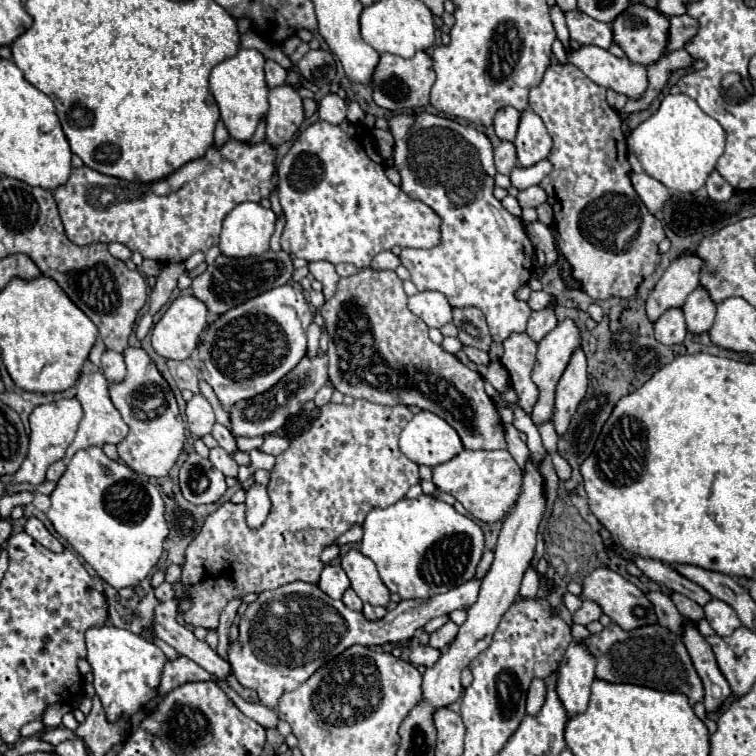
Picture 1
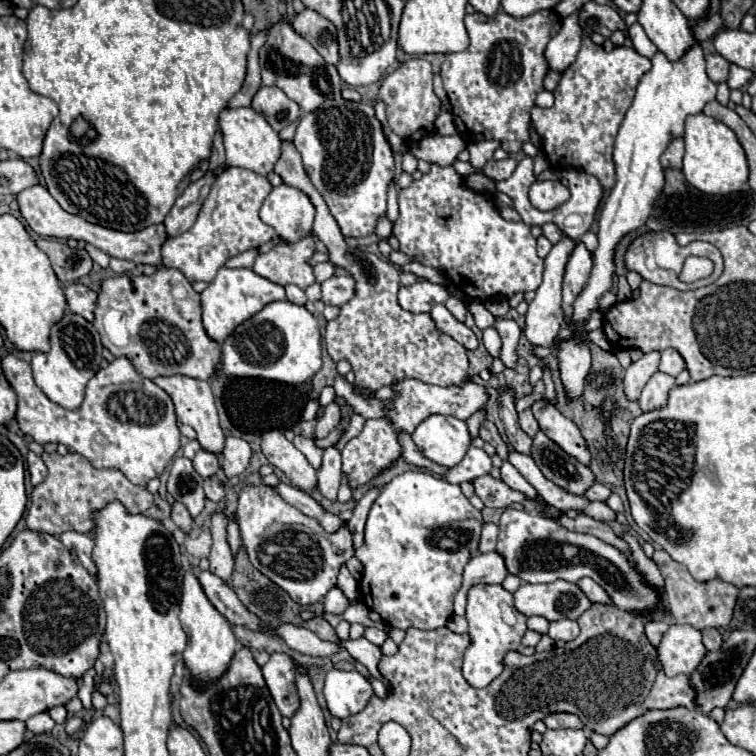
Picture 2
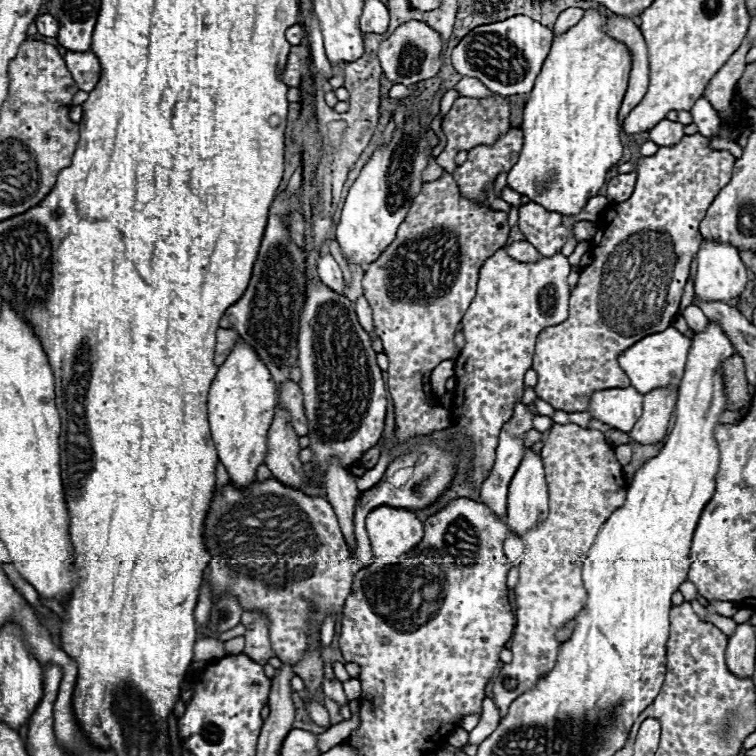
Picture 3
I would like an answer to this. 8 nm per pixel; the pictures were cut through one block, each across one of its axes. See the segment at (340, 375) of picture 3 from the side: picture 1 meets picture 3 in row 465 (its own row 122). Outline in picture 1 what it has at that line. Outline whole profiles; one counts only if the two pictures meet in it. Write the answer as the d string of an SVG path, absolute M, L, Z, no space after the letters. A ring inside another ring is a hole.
M318 120L298 134L278 166L278 194L286 214L286 226L280 238L282 250L306 262L348 262L356 268L366 268L378 252L390 250L392 246L432 248L440 240L440 218L436 212L424 202L406 196L386 178L384 158L378 154L372 134L348 120L336 126Z

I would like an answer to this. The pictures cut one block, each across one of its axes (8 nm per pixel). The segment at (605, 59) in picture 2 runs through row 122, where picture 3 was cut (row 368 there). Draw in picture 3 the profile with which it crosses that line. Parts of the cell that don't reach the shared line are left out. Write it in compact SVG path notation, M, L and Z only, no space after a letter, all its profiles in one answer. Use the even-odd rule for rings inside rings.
M734 90L730 108L720 112L720 116L722 124L714 136L684 136L674 146L660 146L656 154L642 156L638 160L638 180L632 196L626 202L610 206L610 210L606 210L600 218L598 232L592 238L592 262L582 268L578 286L570 296L570 316L556 326L544 328L536 340L532 368L538 372L538 384L534 390L538 398L546 400L556 410L584 412L590 396L596 390L630 386L628 376L618 366L618 354L644 336L672 326L680 298L684 294L684 284L690 274L690 264L704 240L698 226L706 214L706 208L710 206L710 200L714 200L714 196L730 182L736 160L728 150L710 148L710 140L716 136L726 136L728 140L736 142L746 128L746 100L738 90ZM640 232L660 232L660 236L632 236Z

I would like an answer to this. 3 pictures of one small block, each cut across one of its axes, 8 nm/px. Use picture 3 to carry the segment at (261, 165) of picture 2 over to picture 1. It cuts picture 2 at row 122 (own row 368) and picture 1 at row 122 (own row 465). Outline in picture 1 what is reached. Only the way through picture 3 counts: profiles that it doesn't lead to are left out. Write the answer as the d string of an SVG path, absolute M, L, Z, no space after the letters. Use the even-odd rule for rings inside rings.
M240 48L236 56L226 58L218 66L212 68L210 74L210 90L220 108L220 118L234 140L248 142L268 112L268 84L264 78L264 54L254 48Z

